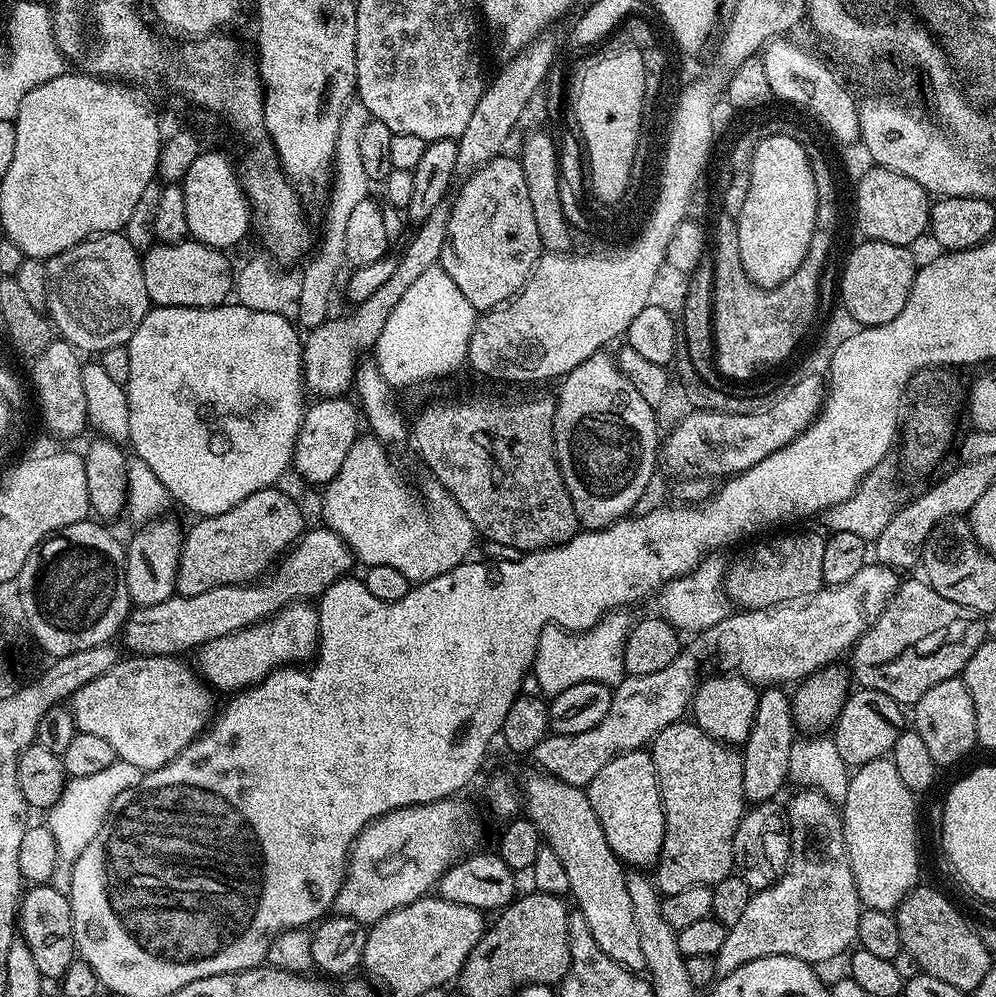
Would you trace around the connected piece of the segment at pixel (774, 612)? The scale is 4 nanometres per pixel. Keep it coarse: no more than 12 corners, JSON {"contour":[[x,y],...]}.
{"contour":[[869,562],[799,602],[736,610],[699,637],[757,686],[803,681],[885,612]]}

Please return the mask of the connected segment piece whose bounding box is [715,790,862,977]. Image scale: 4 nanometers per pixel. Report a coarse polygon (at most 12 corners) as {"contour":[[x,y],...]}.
{"contour":[[800,790],[792,857],[728,929],[717,977],[857,943],[841,809]]}

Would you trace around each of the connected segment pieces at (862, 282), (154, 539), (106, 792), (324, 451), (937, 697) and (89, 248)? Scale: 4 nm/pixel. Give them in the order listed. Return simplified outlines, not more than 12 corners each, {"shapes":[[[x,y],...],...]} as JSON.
{"shapes":[[[865,239],[840,276],[860,326],[902,314],[918,263],[902,244]],[[157,518],[137,527],[124,554],[133,605],[176,592],[182,528]],[[117,762],[69,779],[46,812],[57,849],[75,853],[104,824],[113,793],[141,769]],[[320,398],[300,423],[291,467],[327,486],[362,428],[348,398]],[[963,679],[938,682],[914,706],[937,766],[976,742],[974,698]],[[123,231],[48,257],[55,331],[127,345],[150,311]]]}

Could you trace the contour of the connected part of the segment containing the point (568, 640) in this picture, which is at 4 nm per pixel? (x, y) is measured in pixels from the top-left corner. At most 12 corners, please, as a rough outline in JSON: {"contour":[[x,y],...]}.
{"contour":[[630,620],[540,631],[534,676],[545,697],[624,679]]}

